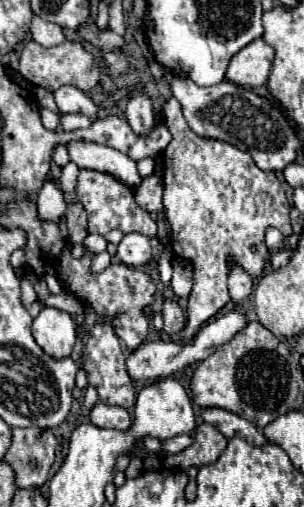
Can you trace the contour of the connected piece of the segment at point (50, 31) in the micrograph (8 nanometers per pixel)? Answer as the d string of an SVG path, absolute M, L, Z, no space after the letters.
M32 17L30 33L32 33L32 39L42 47L56 47L64 41L62 27L48 23L48 21L42 21L40 17Z

